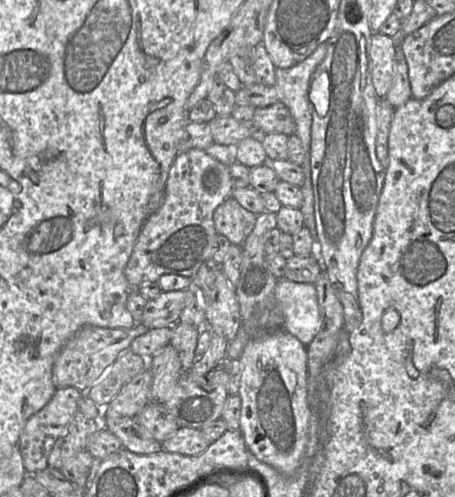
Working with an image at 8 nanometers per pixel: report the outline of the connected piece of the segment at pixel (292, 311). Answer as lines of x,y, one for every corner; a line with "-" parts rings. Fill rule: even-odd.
279,278
274,295
284,318
284,330
309,345
323,325
315,285

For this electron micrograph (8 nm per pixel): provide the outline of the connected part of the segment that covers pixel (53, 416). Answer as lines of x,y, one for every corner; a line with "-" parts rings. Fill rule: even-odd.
73,387
57,388
51,400
26,422
18,442
23,465
28,475
33,475
48,467
48,457
58,438
78,411
78,402
82,393

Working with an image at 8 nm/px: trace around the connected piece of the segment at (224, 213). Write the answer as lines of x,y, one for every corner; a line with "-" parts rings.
232,197
220,204
213,213
216,232
236,246
242,246
252,232
256,219
257,215
243,208

